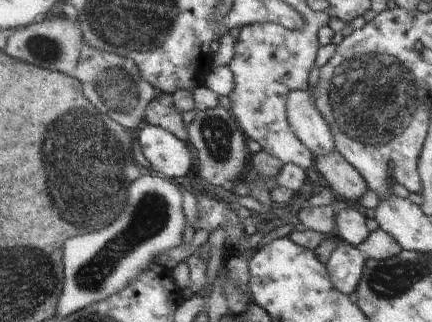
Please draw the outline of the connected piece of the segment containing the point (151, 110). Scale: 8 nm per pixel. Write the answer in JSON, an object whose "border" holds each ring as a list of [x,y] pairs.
{"border":[[[162,92],[155,96],[145,109],[145,122],[149,126],[159,126],[174,134],[183,141],[188,139],[188,129],[182,119],[182,114],[173,104],[172,94]]]}

